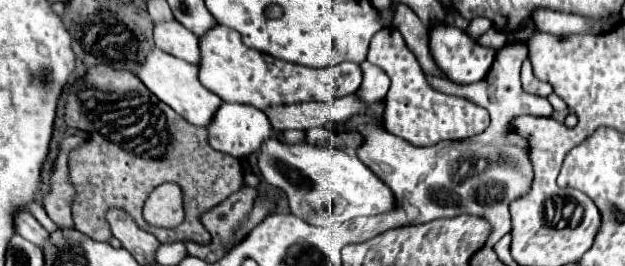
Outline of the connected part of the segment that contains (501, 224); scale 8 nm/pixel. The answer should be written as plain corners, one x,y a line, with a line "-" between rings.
517,41
503,46
497,52
497,58
495,58
489,74
481,82
467,84
467,86
457,86
457,84
451,84
447,80
439,80
439,78
427,76
427,80
429,80
429,84
433,88
437,86
437,90
441,90
445,94
463,96
463,98
467,98
467,100
471,100
475,104
481,104
481,106
485,106
489,110
489,114
491,114
489,128
483,134
469,138
467,140
467,146
455,146
455,142
439,142
439,144
433,144
433,146
427,146
427,148
419,148
419,146
413,146
407,140
399,138
399,136
393,136
393,134
381,130
381,128
375,128
375,126
365,126
363,128
365,142
357,150
357,156
359,156
359,160
367,168
371,168
381,180
385,180
389,184
389,188
395,194
397,206
389,214
355,218
349,224
349,228
343,232
345,244
365,242
365,240
375,238
377,234
383,234
385,230
403,226
403,218
411,226
411,224
425,224
425,222
431,222
435,218
455,218
455,216
461,216
461,214
471,214
471,216
485,218
489,222
489,226
491,226
489,240
493,240
493,242
497,242
503,234
511,232
509,204
515,198
521,198
523,194
527,194
527,190
531,190
531,182
533,182
533,166
531,166
531,158
529,158
529,140
525,136
517,134
517,130
513,128
513,120
519,118
519,116
523,116
523,114
551,118
553,112
555,112
547,98
533,96
533,94
527,94
527,92
521,90
521,64
523,64
523,60
526,57
527,47
521,41

